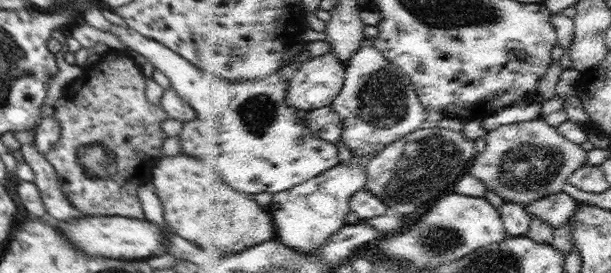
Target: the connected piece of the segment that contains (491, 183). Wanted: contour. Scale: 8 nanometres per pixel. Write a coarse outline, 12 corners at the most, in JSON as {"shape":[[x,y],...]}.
{"shape":[[544,119],[489,131],[470,173],[506,201],[562,193],[589,151]]}

